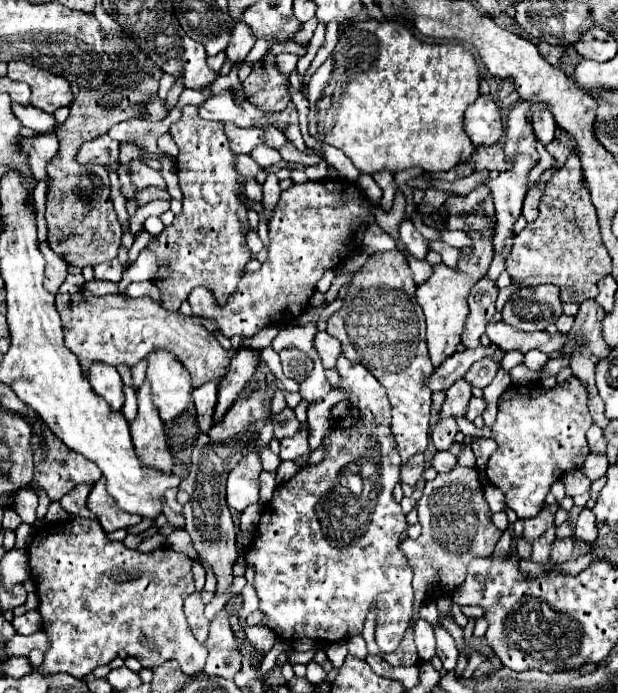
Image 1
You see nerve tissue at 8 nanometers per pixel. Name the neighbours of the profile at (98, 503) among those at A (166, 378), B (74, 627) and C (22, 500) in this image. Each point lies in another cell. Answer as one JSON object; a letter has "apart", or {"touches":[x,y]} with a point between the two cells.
{"A":"apart","B":{"touches":[101,525]},"C":"apart"}

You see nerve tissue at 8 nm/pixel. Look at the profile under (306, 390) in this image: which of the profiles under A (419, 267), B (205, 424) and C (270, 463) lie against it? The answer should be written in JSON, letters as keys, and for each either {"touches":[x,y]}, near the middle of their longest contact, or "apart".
{"A":"apart","B":"apart","C":"apart"}

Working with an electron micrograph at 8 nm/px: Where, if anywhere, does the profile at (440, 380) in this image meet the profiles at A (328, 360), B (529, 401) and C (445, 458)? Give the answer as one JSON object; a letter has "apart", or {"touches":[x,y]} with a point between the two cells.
{"A":"apart","B":"apart","C":"apart"}

